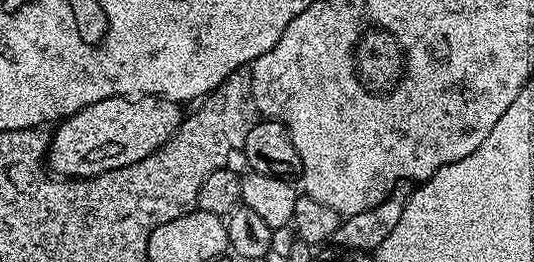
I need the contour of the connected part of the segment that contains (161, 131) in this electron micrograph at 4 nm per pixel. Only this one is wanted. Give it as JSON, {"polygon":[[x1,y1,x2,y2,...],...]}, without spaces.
{"polygon":[[110,97,101,99,72,117,58,122,59,149,69,151,69,164,84,178,96,177,105,171,125,167,145,159,175,134,185,116,180,102,167,97]]}

